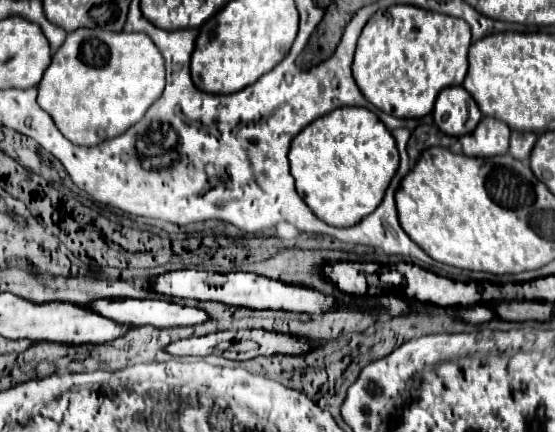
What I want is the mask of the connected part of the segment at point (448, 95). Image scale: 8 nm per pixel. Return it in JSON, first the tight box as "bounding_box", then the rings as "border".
{"bounding_box":[434,87,482,137],"border":[[[450,87],[438,95],[434,105],[434,123],[446,135],[462,137],[472,133],[482,119],[482,113],[464,87]]]}

